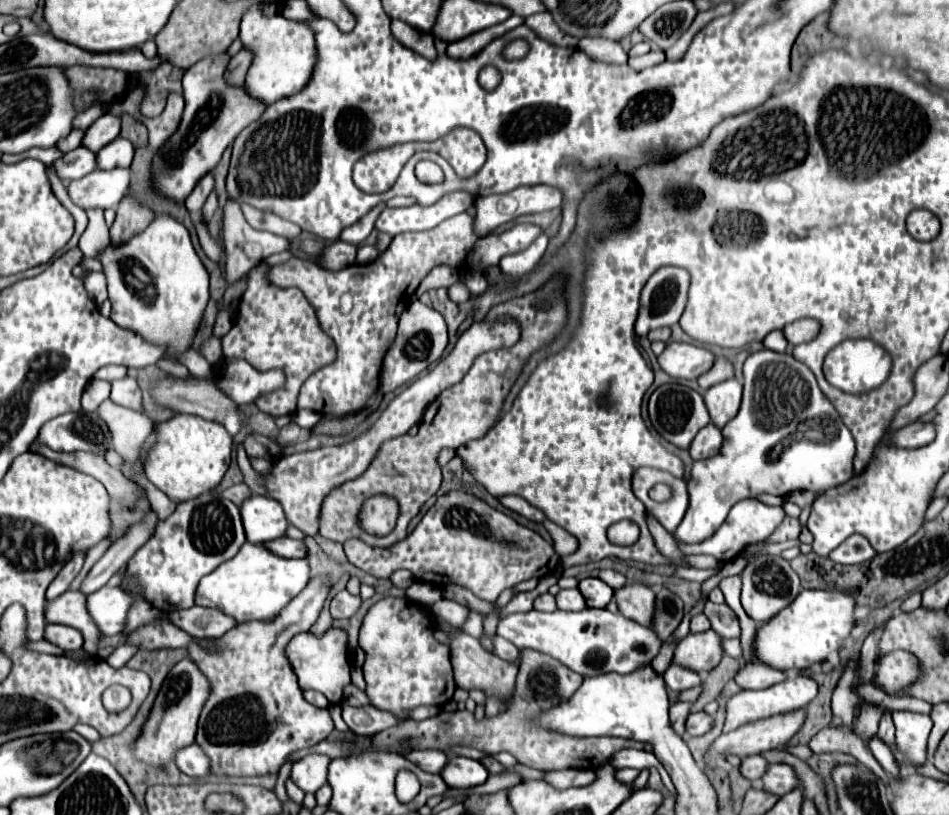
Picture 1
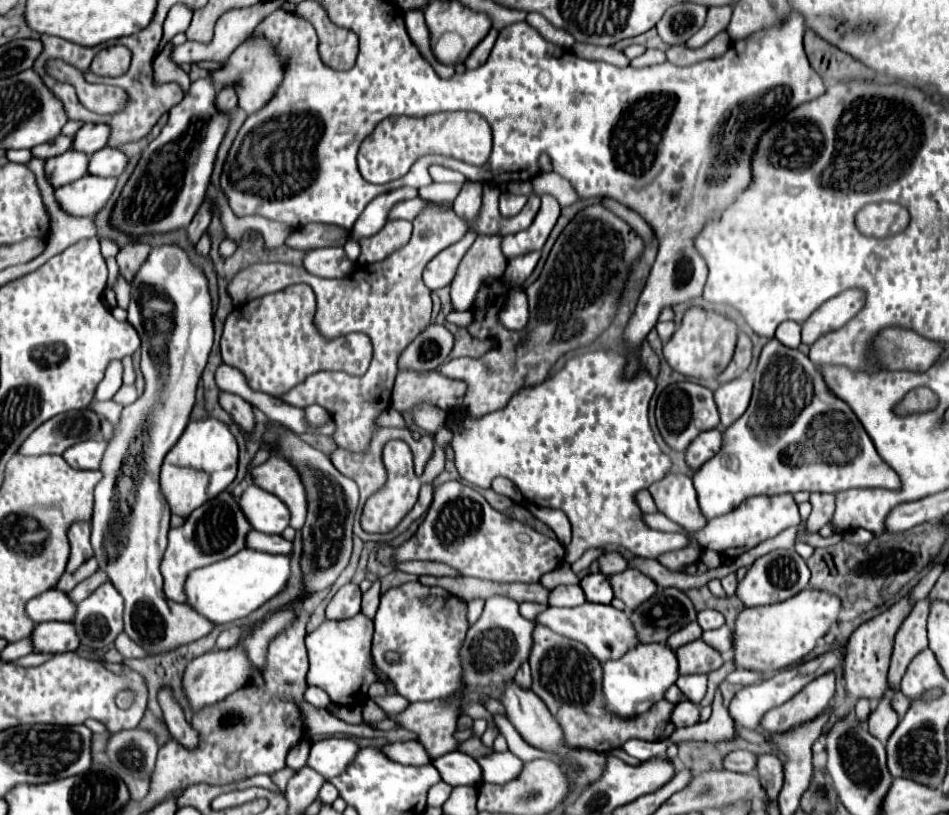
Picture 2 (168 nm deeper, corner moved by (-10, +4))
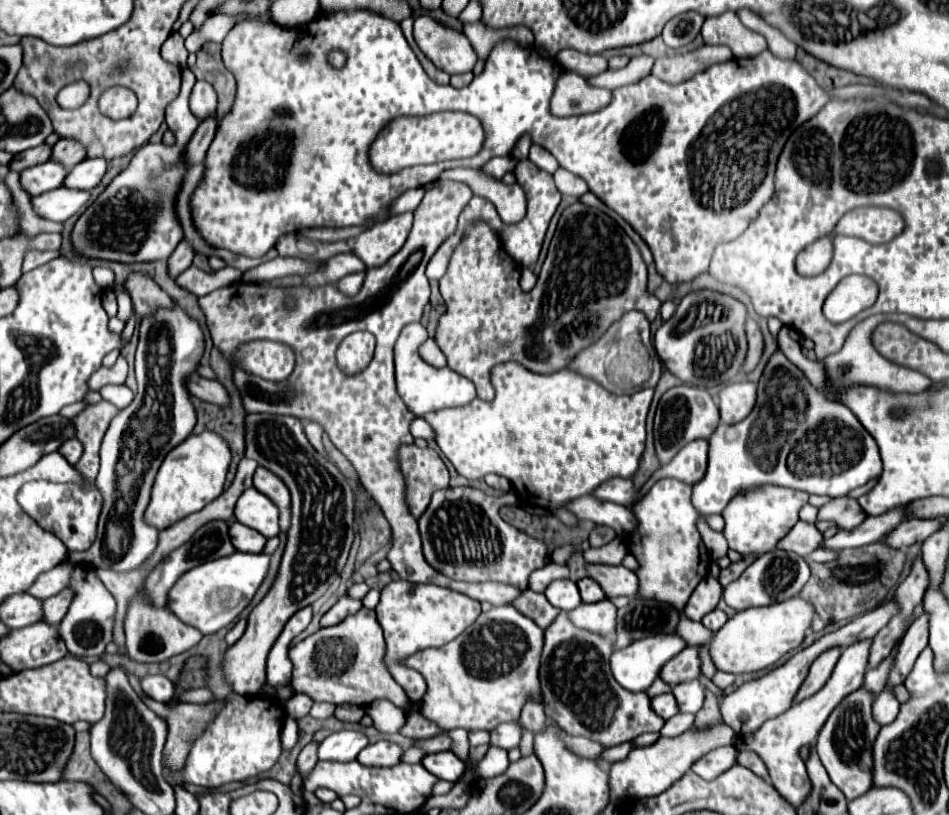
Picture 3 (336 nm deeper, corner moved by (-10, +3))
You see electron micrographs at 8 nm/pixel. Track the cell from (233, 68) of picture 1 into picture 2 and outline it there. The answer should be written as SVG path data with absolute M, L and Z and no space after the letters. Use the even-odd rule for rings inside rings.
M225 87L225 89L221 89L221 91L217 93L217 109L219 109L221 113L231 111L235 105L237 105L237 95L235 95L233 89Z

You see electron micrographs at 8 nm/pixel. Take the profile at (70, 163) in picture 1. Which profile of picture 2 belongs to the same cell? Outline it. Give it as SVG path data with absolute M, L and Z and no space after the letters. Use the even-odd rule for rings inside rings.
M71 149L59 157L51 157L45 161L45 177L53 187L61 187L87 175L87 163L89 157L85 153L77 153Z

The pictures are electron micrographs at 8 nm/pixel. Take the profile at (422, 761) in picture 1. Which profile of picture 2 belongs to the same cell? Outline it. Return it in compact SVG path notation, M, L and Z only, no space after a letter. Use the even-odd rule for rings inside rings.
M399 741L399 745L383 745L381 747L393 761L401 761L401 765L425 765L431 763L427 751L419 741Z

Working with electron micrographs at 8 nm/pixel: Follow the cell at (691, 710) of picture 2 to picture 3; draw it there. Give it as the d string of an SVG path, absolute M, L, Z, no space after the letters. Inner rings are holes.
M661 694L661 696L655 696L651 700L651 708L663 718L663 720L669 720L673 716L679 714L679 706L677 706L677 700L673 694Z

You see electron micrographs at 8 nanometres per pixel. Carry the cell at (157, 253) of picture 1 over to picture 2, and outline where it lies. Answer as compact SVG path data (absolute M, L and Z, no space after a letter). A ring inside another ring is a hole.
M175 245L157 247L151 251L145 265L133 279L131 287L131 305L127 309L129 323L141 337L141 373L145 377L145 391L133 403L127 405L119 417L117 429L107 443L107 453L103 455L103 479L95 487L95 511L91 517L93 533L91 545L95 551L95 559L99 567L107 573L109 581L125 599L125 633L149 655L169 653L205 637L213 623L205 617L195 613L187 603L173 603L163 593L163 583L159 579L159 563L167 547L167 531L169 531L169 505L161 495L159 487L159 467L167 455L167 451L177 443L183 435L191 409L195 405L195 391L205 369L211 345L213 345L213 317L211 317L211 297L207 289L207 279L199 267L189 263L189 257L183 249ZM125 475L127 483L131 485L127 493L119 493L117 483L119 477Z

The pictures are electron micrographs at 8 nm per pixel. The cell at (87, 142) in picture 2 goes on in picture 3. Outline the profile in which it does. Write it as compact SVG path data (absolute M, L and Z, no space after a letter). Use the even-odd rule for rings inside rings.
M61 138L53 146L53 154L51 154L51 160L63 162L63 166L67 166L67 168L73 168L75 164L79 164L85 158L87 158L85 146L77 140L71 140L71 138Z

